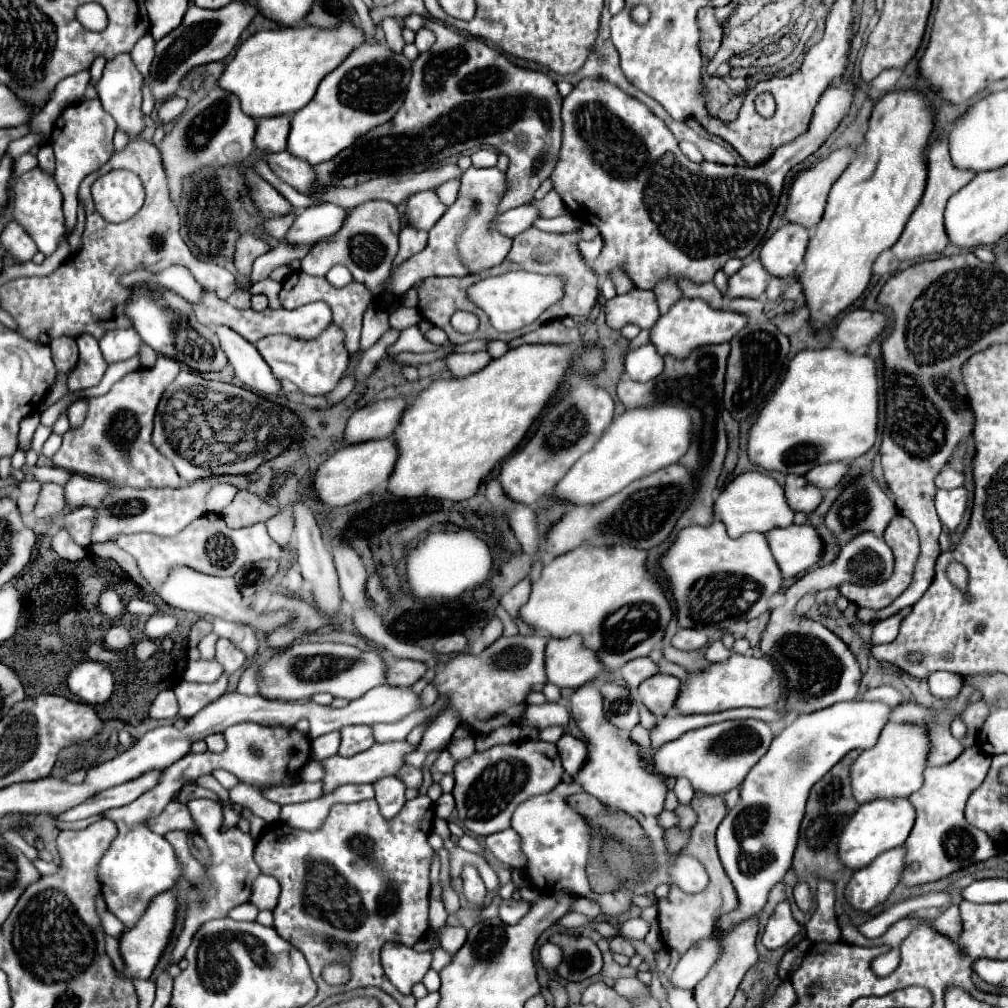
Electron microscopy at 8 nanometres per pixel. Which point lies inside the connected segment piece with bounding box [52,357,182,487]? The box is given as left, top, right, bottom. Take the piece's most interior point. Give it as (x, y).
(115, 443)

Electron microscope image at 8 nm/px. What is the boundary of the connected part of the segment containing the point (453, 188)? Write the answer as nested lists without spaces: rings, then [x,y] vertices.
[[[448,181],[448,183],[444,183],[444,185],[438,187],[438,197],[442,199],[444,205],[450,207],[456,201],[458,191],[460,191],[460,181]]]

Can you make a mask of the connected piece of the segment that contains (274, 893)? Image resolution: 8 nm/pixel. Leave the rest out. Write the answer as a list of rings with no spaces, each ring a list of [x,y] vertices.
[[[258,875],[256,881],[252,883],[252,893],[250,893],[250,903],[258,907],[258,911],[272,911],[278,903],[278,881],[268,875]]]

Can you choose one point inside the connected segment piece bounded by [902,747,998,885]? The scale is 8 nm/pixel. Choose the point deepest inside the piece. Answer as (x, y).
(941, 842)

